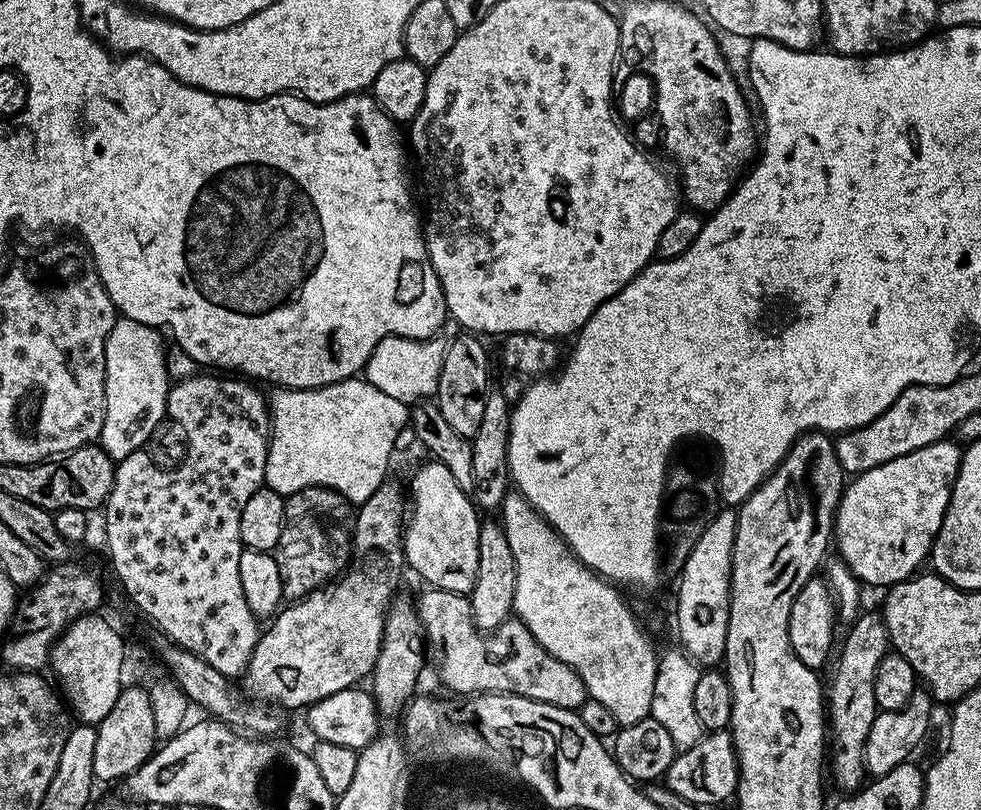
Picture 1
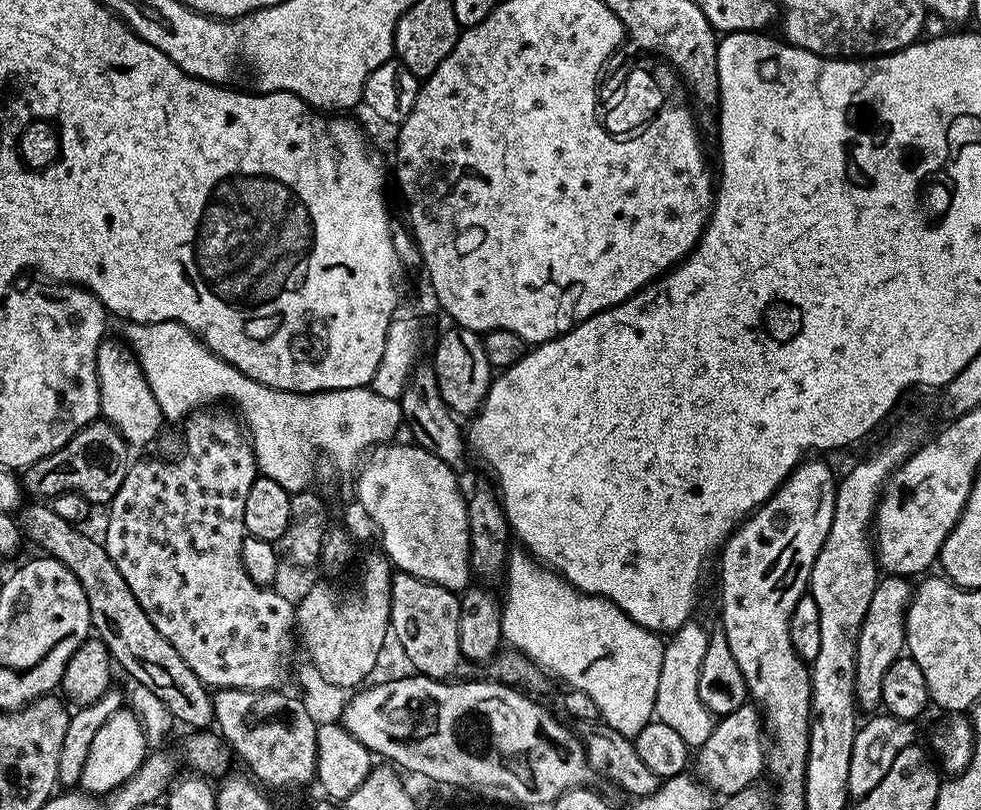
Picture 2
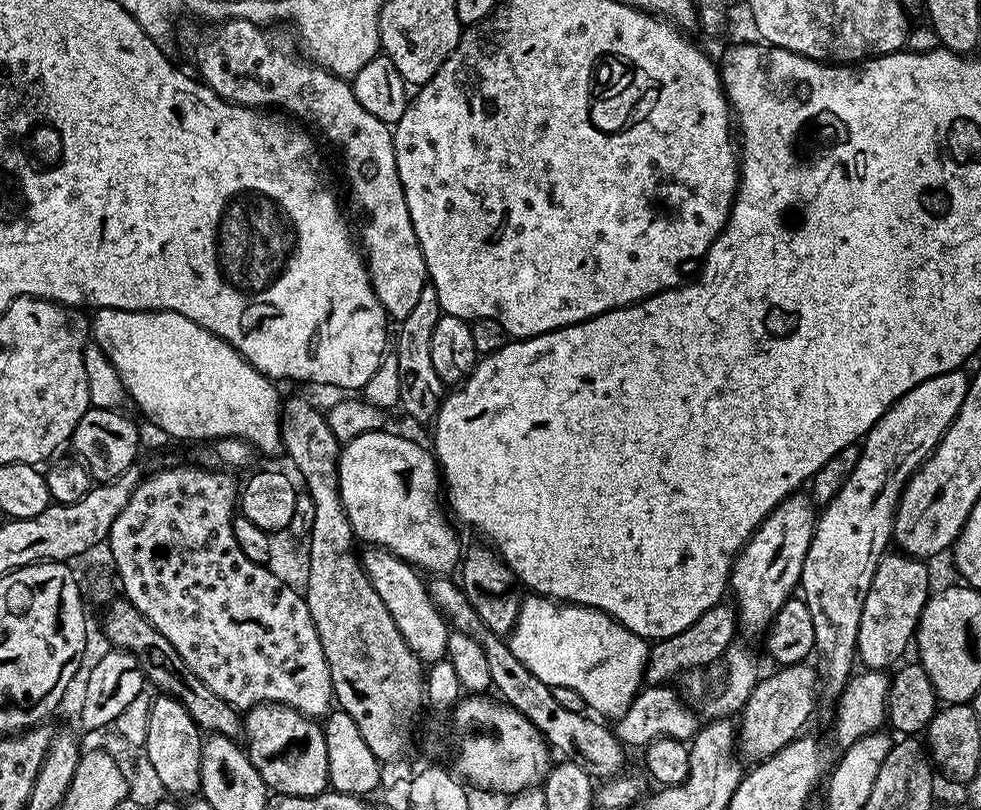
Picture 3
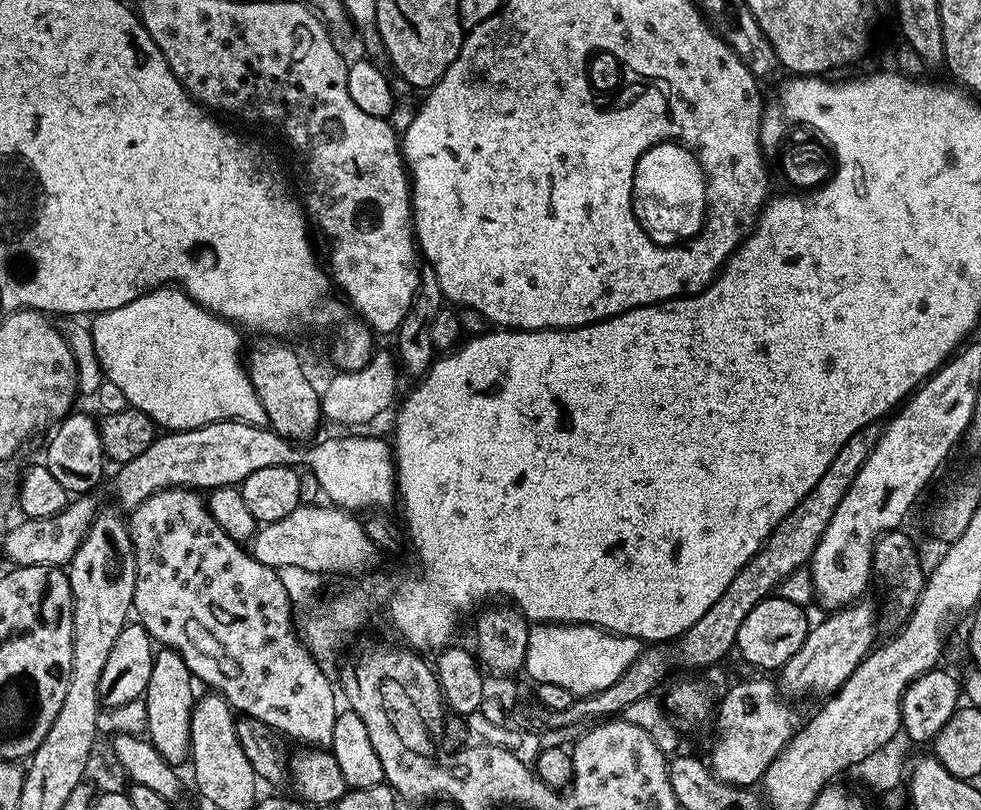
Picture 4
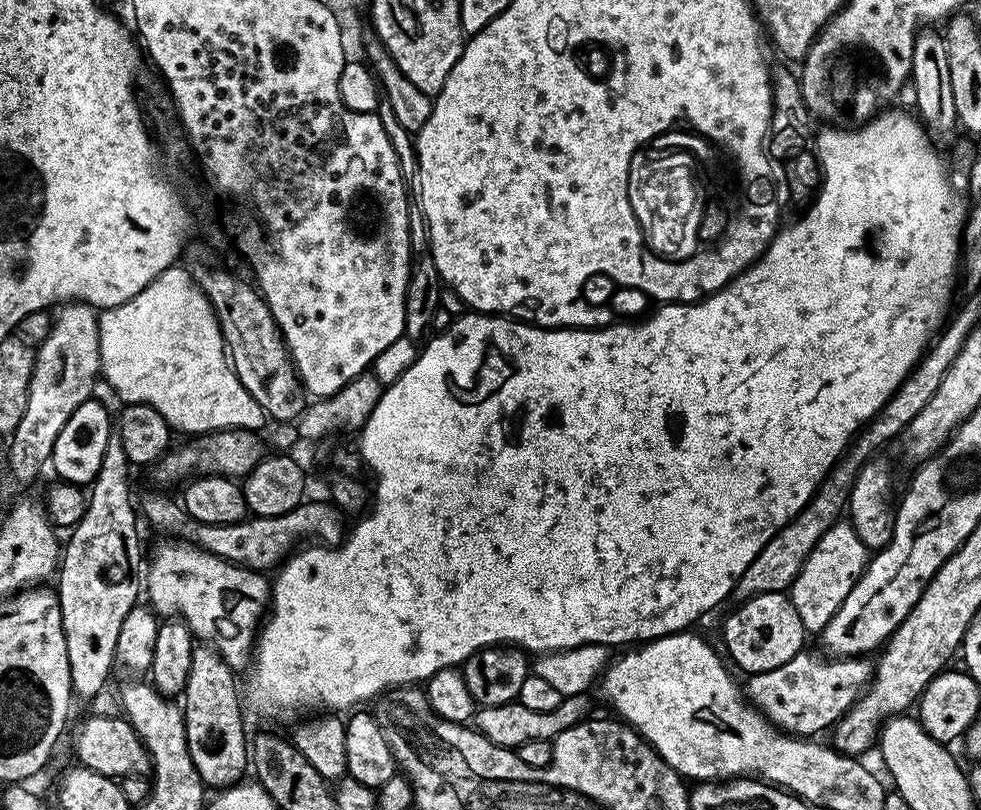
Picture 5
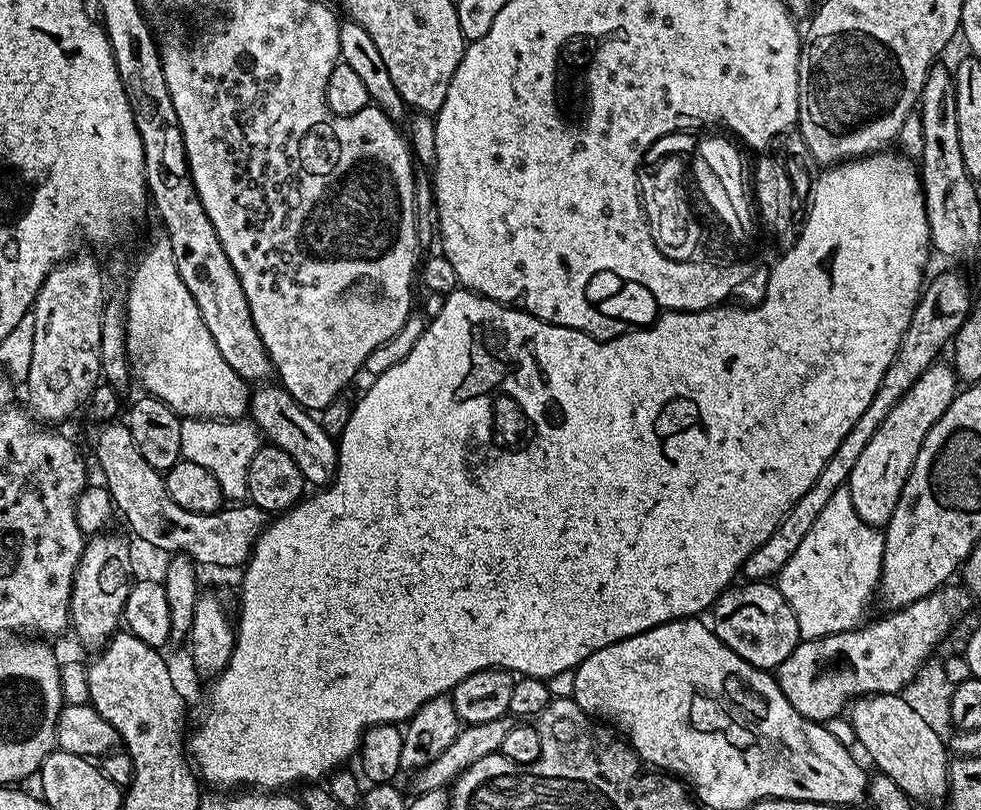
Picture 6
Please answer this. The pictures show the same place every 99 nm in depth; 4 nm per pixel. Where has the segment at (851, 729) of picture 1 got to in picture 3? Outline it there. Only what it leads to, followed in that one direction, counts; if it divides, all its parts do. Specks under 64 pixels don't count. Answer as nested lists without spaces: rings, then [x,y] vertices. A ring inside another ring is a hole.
[[[899,550],[889,551],[878,562],[878,570],[874,574],[874,582],[870,582],[870,594],[866,594],[866,602],[862,606],[862,622],[858,622],[856,654],[859,663],[865,669],[888,670],[893,666],[899,665],[905,659],[905,657],[903,658],[904,651],[907,648],[909,651],[910,645],[913,643],[920,615],[930,595],[928,568],[924,564],[927,563],[923,559],[907,555]]]

